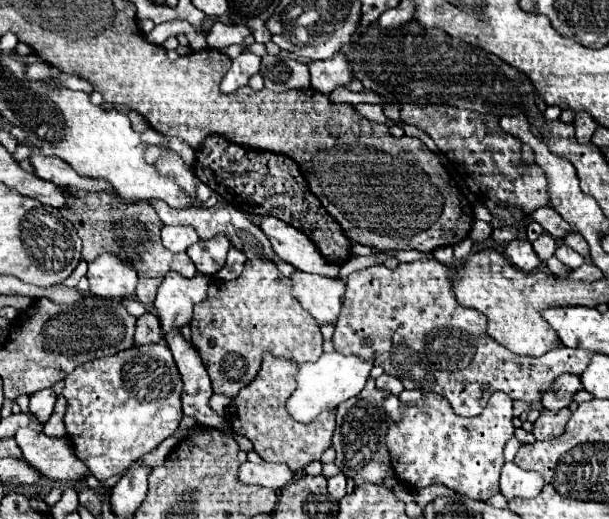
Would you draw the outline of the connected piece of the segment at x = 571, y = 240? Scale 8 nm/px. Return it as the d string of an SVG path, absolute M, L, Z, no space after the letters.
M573 233L573 235L569 235L569 237L565 237L563 239L571 249L575 249L579 255L583 255L583 257L587 257L589 259L589 263L591 263L591 257L589 257L589 245L587 245L587 241L583 239L583 235L579 235L579 233Z

